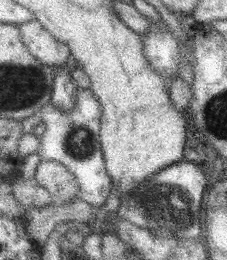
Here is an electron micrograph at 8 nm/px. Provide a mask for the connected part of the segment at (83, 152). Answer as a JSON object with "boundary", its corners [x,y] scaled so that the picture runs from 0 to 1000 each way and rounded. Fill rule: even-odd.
{"boundary":[[[352,342],[330,419],[295,435],[242,408],[194,438],[185,473],[203,504],[181,523],[181,612],[282,631],[357,708],[357,765],[410,792],[454,792],[489,754],[498,696],[471,665],[449,562],[454,408],[401,342]]]}

